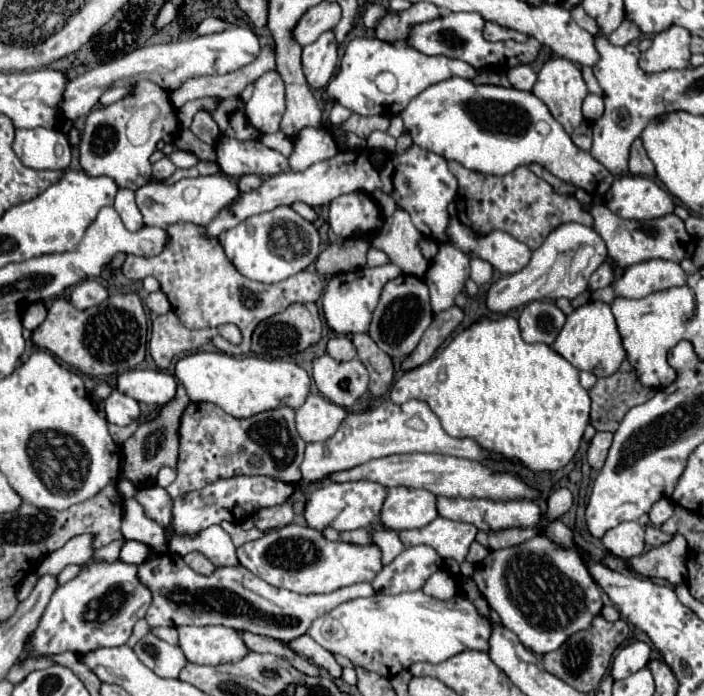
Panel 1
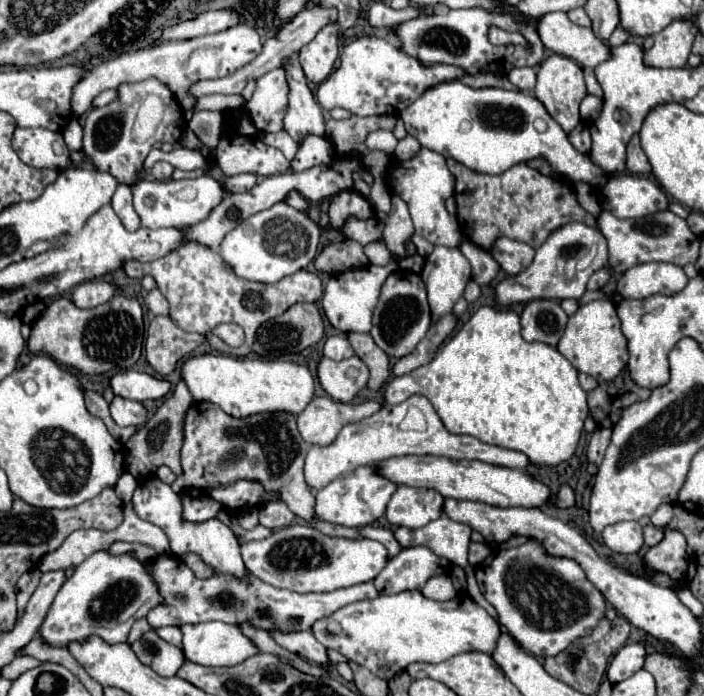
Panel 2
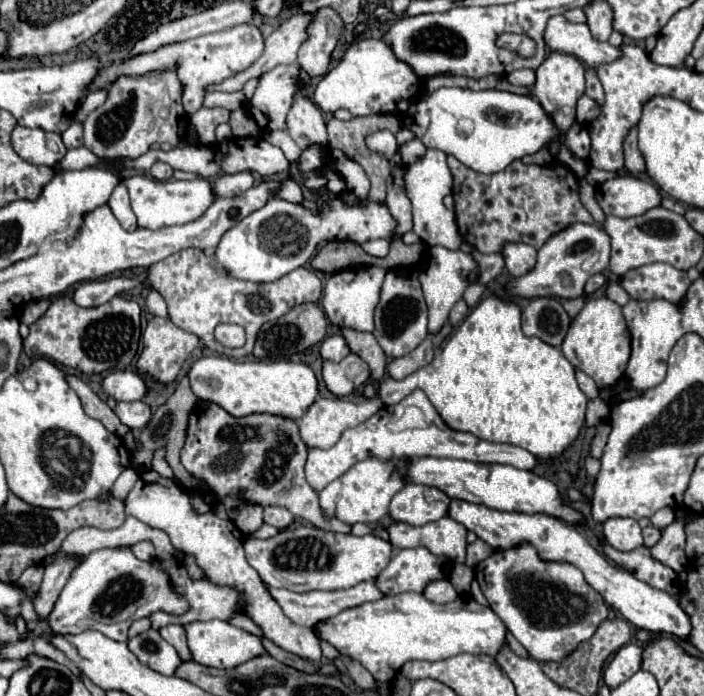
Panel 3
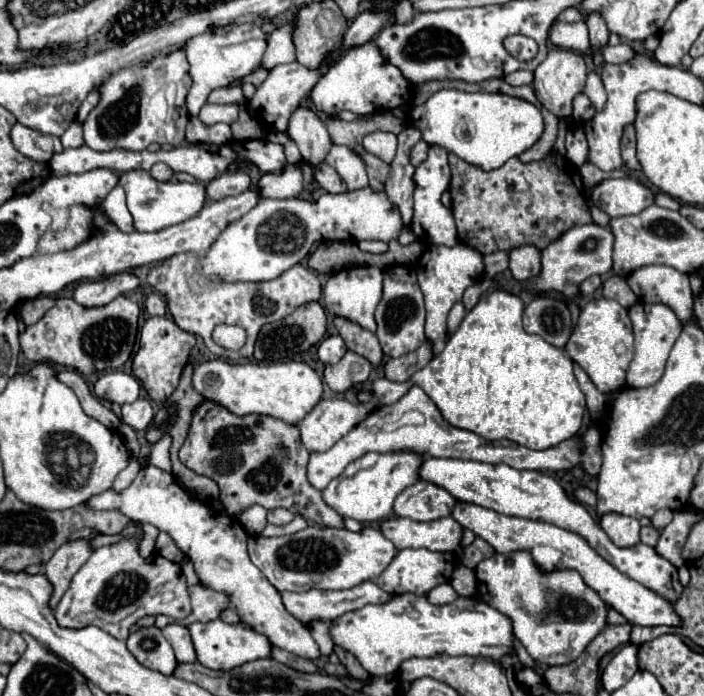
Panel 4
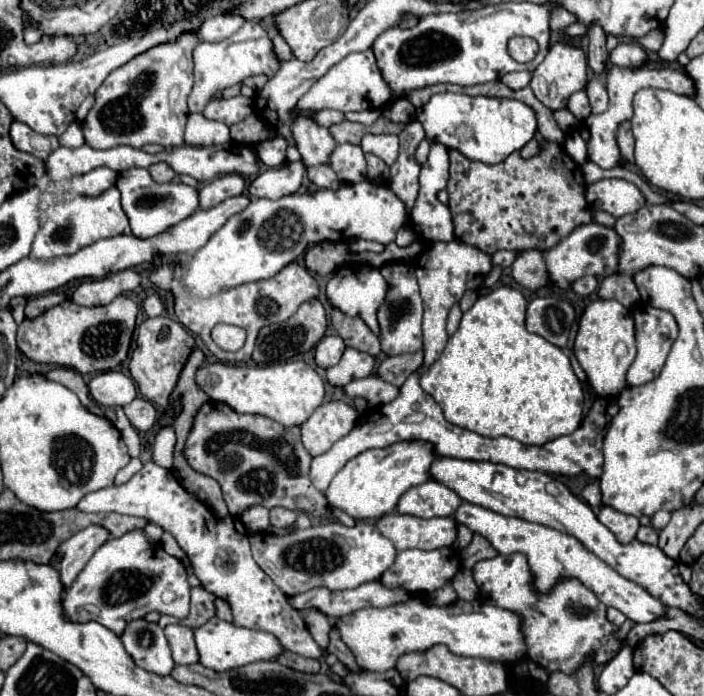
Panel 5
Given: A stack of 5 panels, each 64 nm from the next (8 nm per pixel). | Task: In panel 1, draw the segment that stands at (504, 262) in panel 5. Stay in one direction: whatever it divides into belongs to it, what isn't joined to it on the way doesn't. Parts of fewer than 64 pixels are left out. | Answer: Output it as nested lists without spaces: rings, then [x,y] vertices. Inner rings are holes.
[[[470,258],[470,266],[472,266],[472,272],[470,272],[470,278],[480,286],[480,284],[486,284],[492,274],[494,274],[494,268],[490,262],[482,260],[482,258]]]

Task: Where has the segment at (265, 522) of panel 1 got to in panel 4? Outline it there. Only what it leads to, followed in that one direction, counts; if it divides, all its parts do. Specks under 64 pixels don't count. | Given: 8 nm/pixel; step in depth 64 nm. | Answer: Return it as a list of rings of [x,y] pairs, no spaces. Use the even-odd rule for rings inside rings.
[[[274,508],[274,510],[268,510],[268,522],[270,524],[276,524],[276,526],[284,526],[288,522],[294,520],[294,514],[290,510],[284,510],[284,508]]]

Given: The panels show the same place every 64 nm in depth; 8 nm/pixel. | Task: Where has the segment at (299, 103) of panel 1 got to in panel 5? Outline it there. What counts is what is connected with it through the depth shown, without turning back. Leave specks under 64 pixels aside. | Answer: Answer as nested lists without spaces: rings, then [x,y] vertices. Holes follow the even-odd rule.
[[[304,114],[296,116],[296,120],[292,124],[292,134],[294,134],[296,148],[302,154],[304,166],[328,164],[330,162],[330,154],[338,146],[336,140],[332,138],[332,134],[328,132],[328,128],[316,126],[316,122],[312,122]]]

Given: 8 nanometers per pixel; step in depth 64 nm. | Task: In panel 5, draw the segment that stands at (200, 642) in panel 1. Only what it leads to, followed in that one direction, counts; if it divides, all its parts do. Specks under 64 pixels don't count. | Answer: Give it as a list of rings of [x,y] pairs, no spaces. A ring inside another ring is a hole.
[[[214,616],[204,626],[194,630],[194,638],[196,638],[198,654],[200,654],[200,664],[204,664],[206,668],[216,670],[216,672],[224,672],[224,670],[246,666],[250,662],[258,662],[258,660],[276,660],[284,652],[282,644],[278,642],[278,638],[274,634],[268,634],[262,630],[238,628],[231,623],[232,620],[224,622]]]

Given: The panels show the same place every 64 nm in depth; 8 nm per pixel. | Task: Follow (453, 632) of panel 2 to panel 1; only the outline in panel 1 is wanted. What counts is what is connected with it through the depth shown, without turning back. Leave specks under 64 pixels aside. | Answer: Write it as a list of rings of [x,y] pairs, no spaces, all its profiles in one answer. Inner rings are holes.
[[[416,590],[396,596],[374,594],[372,598],[344,602],[330,614],[316,618],[308,634],[328,652],[346,656],[354,666],[392,678],[416,662],[438,664],[464,650],[488,652],[492,624],[468,598],[454,596],[450,600],[436,600]],[[326,622],[330,622],[330,626],[326,626]],[[336,632],[338,636],[328,636]]]

